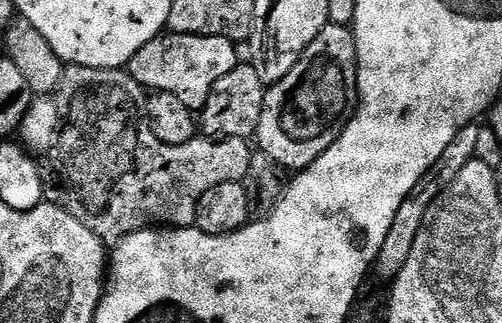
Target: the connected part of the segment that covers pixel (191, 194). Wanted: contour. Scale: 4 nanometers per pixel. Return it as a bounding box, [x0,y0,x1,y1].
[56,64,256,245]

